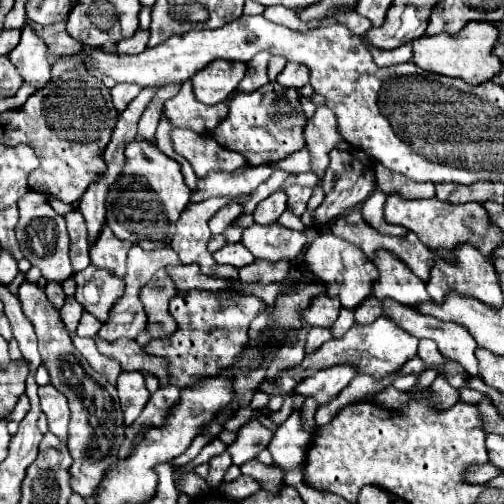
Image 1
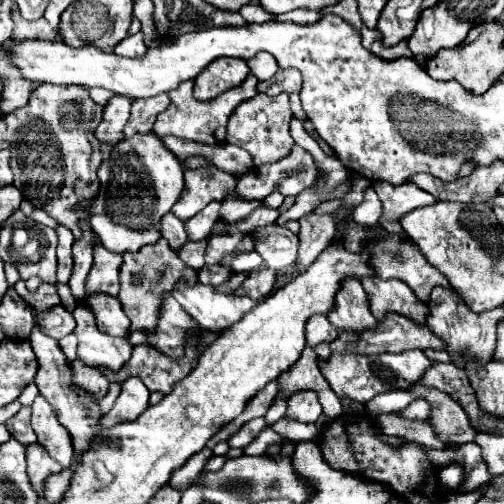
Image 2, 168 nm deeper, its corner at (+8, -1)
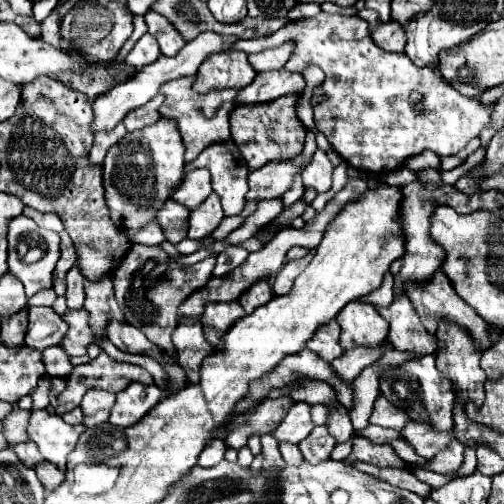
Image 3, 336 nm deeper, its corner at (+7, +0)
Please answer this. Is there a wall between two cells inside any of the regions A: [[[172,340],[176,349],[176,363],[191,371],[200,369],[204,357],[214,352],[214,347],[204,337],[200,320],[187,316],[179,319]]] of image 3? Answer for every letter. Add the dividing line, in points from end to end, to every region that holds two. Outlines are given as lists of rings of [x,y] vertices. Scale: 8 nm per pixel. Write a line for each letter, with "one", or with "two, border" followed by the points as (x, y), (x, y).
A: one

